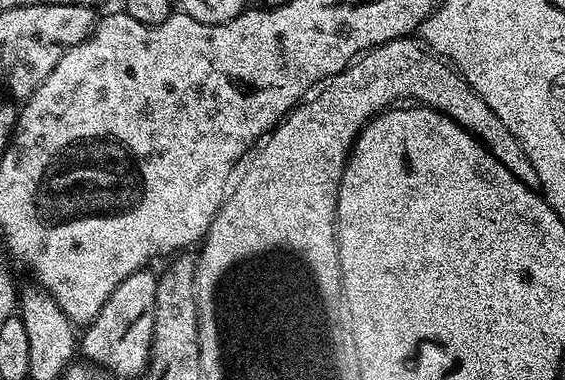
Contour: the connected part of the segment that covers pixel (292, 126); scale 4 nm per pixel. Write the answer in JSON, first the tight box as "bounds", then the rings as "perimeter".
{"bounds":[195,37,538,298],"perimeter":[[[414,37],[389,40],[356,58],[318,93],[300,102],[250,155],[251,163],[244,168],[239,183],[237,178],[230,187],[223,207],[201,239],[195,263],[195,298],[207,294],[207,278],[215,278],[227,262],[235,262],[235,258],[243,258],[251,250],[263,250],[263,246],[295,246],[295,250],[303,250],[307,262],[319,274],[323,294],[327,298],[340,294],[343,281],[335,239],[335,209],[347,156],[355,137],[376,114],[404,100],[449,116],[461,128],[470,130],[521,184],[538,187],[537,168],[529,164],[529,156],[525,156],[513,132],[497,120],[497,112],[473,92],[458,70],[430,53]]]}

